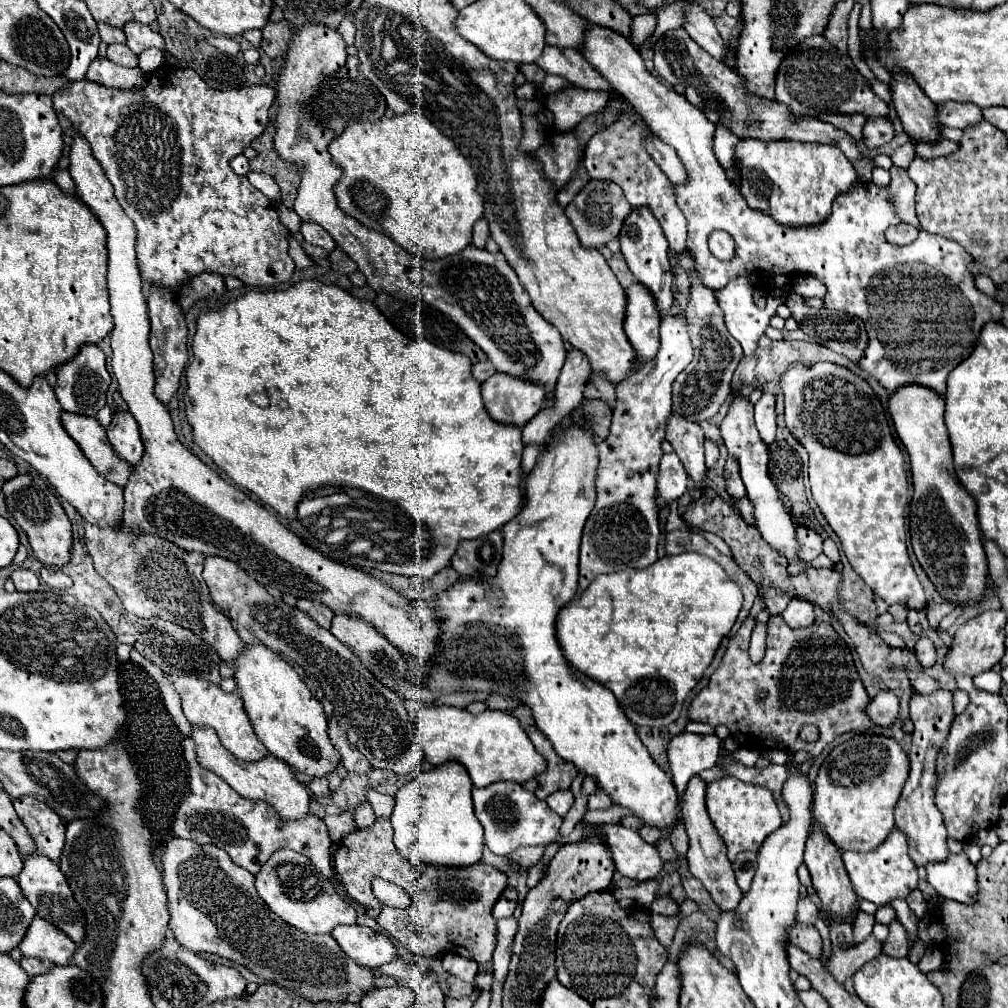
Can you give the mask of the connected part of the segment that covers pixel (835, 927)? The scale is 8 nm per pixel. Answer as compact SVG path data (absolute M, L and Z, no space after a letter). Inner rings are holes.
M831 922L829 929L832 956L826 962L826 970L834 976L836 982L844 982L856 970L860 970L868 960L872 960L872 958L876 958L880 954L882 944L874 936L870 936L868 940L844 950L844 947L839 942L842 938L844 940L844 935L853 935L852 927L848 924Z

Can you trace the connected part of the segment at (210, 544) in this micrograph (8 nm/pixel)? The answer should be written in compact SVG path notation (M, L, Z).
M74 134L74 142L70 148L70 176L76 184L76 196L82 198L82 202L88 204L88 208L98 216L102 226L108 232L108 290L110 290L110 306L114 316L114 330L110 332L112 340L112 370L118 380L118 390L122 398L126 400L134 420L140 426L140 436L144 442L144 458L138 466L134 466L128 484L124 486L124 526L140 528L144 532L156 534L160 538L166 538L174 542L176 546L200 554L212 554L222 556L238 566L242 566L254 580L258 580L262 586L278 592L288 592L296 598L306 598L312 602L322 602L334 614L350 612L358 614L362 620L372 622L398 650L412 654L420 664L428 664L432 656L438 654L436 642L438 642L438 626L436 626L436 612L432 610L430 602L422 600L408 600L400 596L398 592L390 590L386 584L376 580L374 576L356 570L352 566L344 566L340 562L334 562L320 552L308 548L296 534L292 534L288 528L284 528L274 514L270 514L264 506L250 500L242 490L226 484L212 468L208 468L202 460L198 460L184 444L178 440L170 414L162 406L162 402L154 396L154 374L152 374L152 350L148 346L148 334L150 334L150 320L148 320L148 306L144 296L144 282L140 278L140 268L136 260L136 230L134 222L126 218L126 212L114 198L114 190L110 182L106 182L106 174L102 174L102 166L94 162L94 156L90 154L90 146L86 146L86 140L82 140L82 134Z

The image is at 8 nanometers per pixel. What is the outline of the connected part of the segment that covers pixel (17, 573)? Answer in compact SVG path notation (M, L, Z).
M18 568L12 572L12 580L16 584L16 590L20 592L36 592L40 586L40 580L34 572L26 570L26 568Z

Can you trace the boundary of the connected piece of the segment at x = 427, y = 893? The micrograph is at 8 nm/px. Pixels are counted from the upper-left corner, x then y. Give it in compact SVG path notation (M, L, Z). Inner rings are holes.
M376 818L372 826L356 828L346 834L334 854L334 866L336 876L342 880L350 898L364 908L380 908L376 922L412 954L436 956L440 952L456 952L478 964L492 960L496 948L496 920L492 918L492 908L508 888L508 876L498 868L482 862L466 868L410 866L396 850L392 826L386 818ZM374 878L384 878L404 888L410 896L410 906L398 910L380 904L370 888Z

